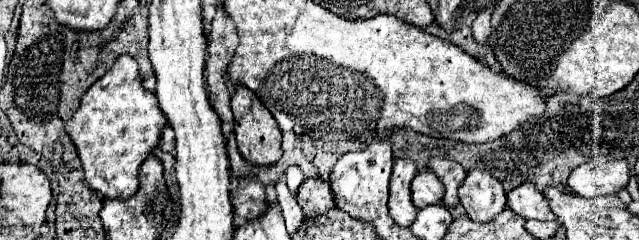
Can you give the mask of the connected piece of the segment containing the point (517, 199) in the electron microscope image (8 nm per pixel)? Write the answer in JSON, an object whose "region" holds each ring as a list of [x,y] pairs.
{"region":[[[526,182],[508,192],[508,206],[520,214],[522,218],[534,218],[534,220],[554,220],[556,216],[550,210],[548,198],[542,196],[542,192],[536,190],[534,184]]]}

